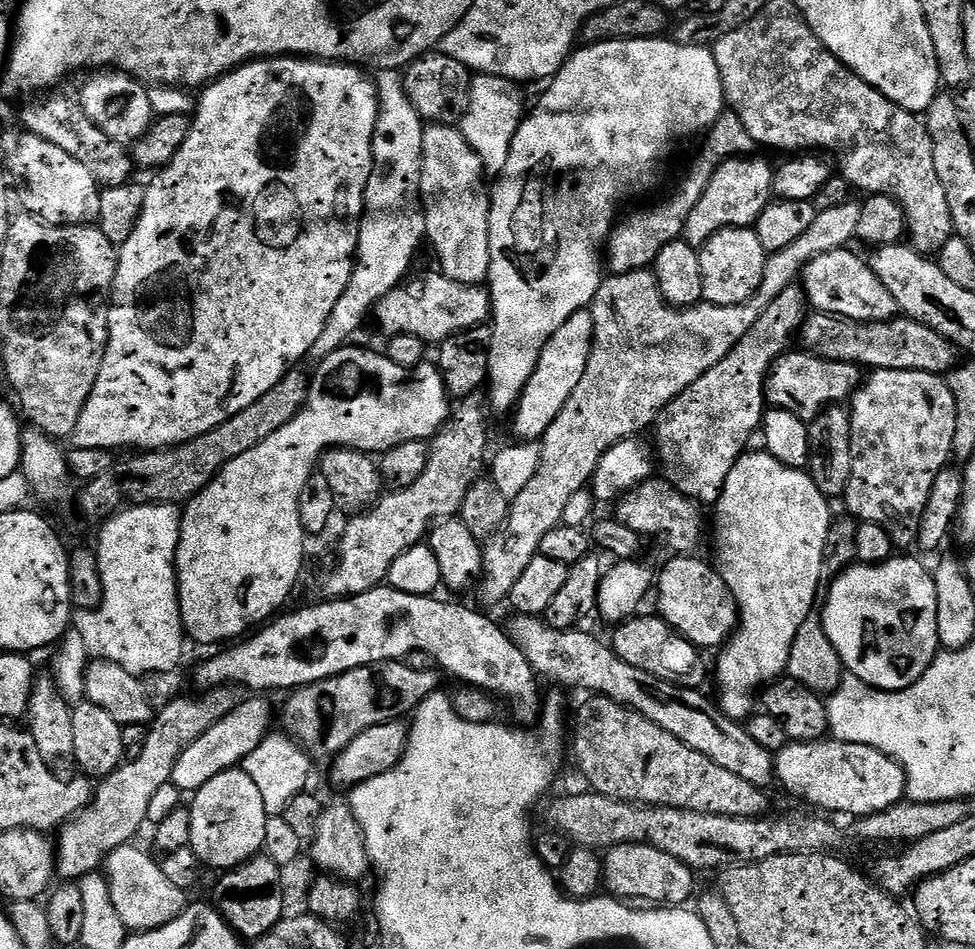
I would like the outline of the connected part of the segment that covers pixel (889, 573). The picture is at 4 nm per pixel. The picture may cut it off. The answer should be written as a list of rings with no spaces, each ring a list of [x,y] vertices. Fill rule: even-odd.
[[[900,554],[881,564],[853,563],[831,584],[822,619],[845,669],[883,692],[901,692],[918,682],[942,648],[933,573]]]

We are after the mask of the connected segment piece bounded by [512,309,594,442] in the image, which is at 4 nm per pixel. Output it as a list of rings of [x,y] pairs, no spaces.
[[[580,309],[570,316],[550,336],[549,342],[539,354],[538,365],[524,387],[520,400],[514,409],[514,432],[524,442],[541,439],[550,423],[561,412],[566,399],[574,392],[574,387],[582,380],[589,361],[593,344],[594,322],[589,309]]]

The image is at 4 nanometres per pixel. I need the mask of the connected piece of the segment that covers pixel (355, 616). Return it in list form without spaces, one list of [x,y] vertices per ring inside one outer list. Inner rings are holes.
[[[381,586],[357,596],[324,598],[321,599],[321,604],[312,604],[309,608],[298,609],[297,612],[285,611],[271,622],[265,623],[255,634],[220,650],[225,652],[202,661],[196,668],[196,684],[200,687],[197,689],[239,686],[241,689],[253,688],[251,691],[256,694],[271,694],[270,692],[280,692],[283,688],[305,688],[308,684],[317,684],[367,664],[403,660],[411,651],[428,651],[445,673],[448,671],[457,676],[465,685],[483,688],[497,698],[505,696],[512,700],[512,708],[520,719],[517,721],[535,721],[542,708],[542,691],[536,685],[538,677],[535,670],[530,662],[526,662],[526,654],[518,650],[518,646],[501,625],[499,628],[490,617],[483,616],[488,614],[483,611],[475,612],[464,604],[447,604],[444,600],[436,599],[435,595],[415,596],[391,586]]]

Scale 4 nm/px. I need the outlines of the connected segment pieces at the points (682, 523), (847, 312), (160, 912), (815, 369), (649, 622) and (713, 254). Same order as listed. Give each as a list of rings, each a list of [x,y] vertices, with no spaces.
[[[663,478],[646,479],[615,501],[614,516],[626,526],[630,526],[630,530],[634,530],[642,538],[661,536],[673,548],[673,553],[692,554],[697,551],[696,547],[704,536],[704,516],[700,513],[703,511],[695,500],[673,492],[672,485]]]
[[[848,248],[818,254],[818,258],[814,258],[804,267],[802,287],[807,303],[815,311],[829,312],[832,316],[840,316],[844,320],[857,320],[859,324],[865,324],[894,320],[901,315],[894,294],[890,294],[890,290],[882,286],[867,259],[863,255],[855,256]]]
[[[123,844],[104,863],[109,894],[118,916],[129,931],[148,931],[168,925],[185,911],[190,898],[185,889],[172,885],[162,873],[161,863],[136,844]]]
[[[789,350],[779,356],[764,381],[764,399],[773,408],[781,408],[802,421],[810,422],[829,406],[840,406],[862,383],[857,365],[823,360],[803,350]]]
[[[637,614],[617,625],[616,632],[610,639],[610,647],[622,658],[622,662],[630,662],[630,666],[638,666],[638,670],[646,670],[646,674],[654,674],[663,680],[688,682],[700,664],[701,653],[695,644],[691,644],[680,632],[675,632],[659,615],[644,616]]]
[[[755,227],[727,228],[710,238],[699,249],[702,266],[702,294],[709,304],[738,306],[747,302],[762,286],[770,253],[758,242]]]

